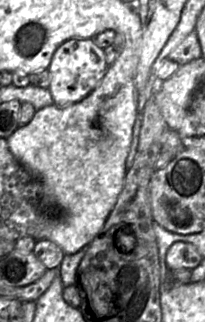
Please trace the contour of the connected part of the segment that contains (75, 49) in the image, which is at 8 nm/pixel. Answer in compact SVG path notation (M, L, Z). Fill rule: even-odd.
M70 38L54 52L48 67L51 76L49 90L54 104L68 106L89 95L102 81L108 70L104 49L93 38Z

